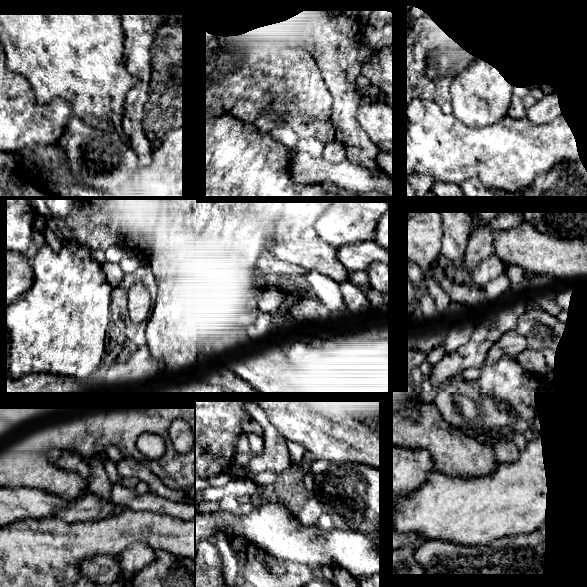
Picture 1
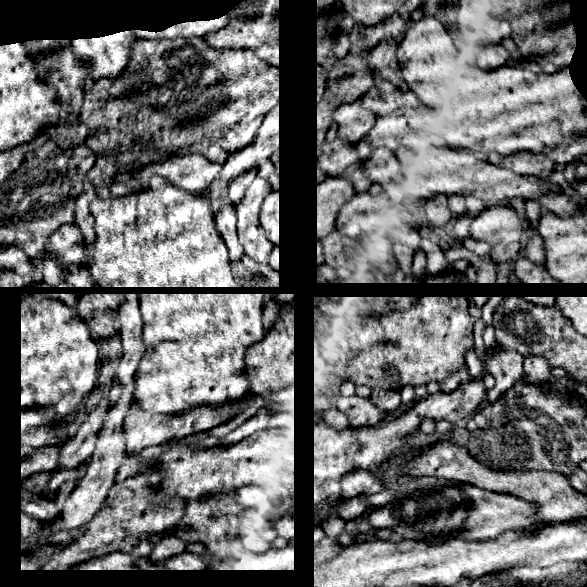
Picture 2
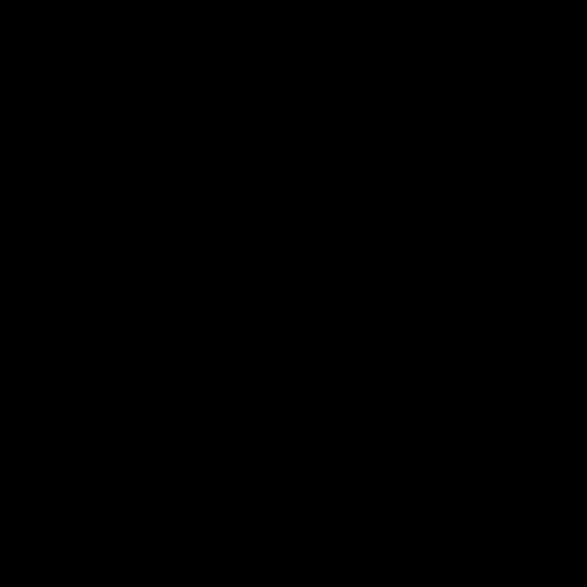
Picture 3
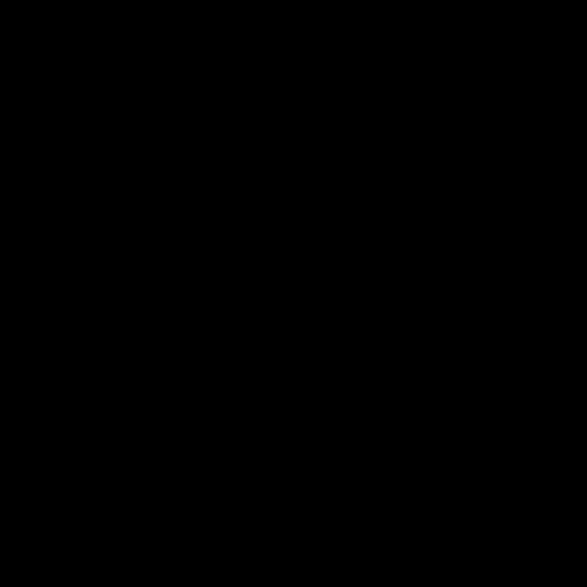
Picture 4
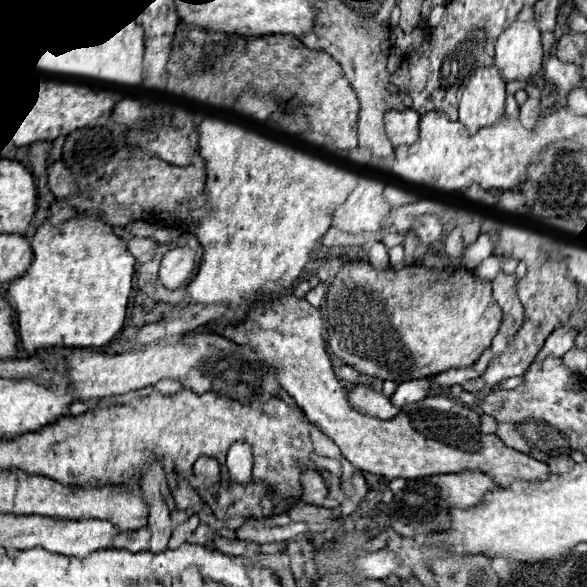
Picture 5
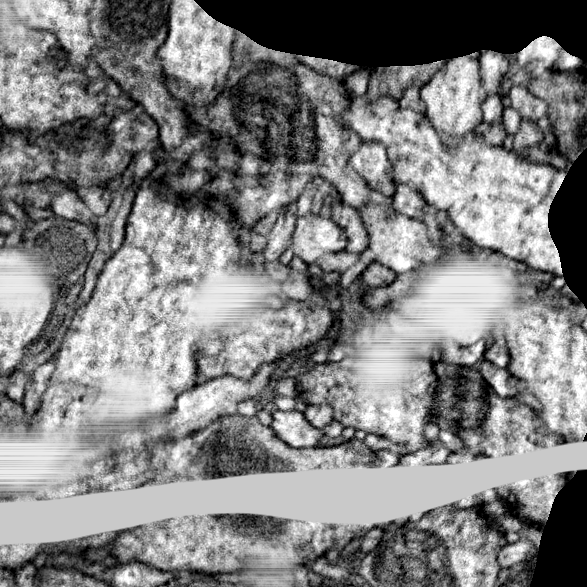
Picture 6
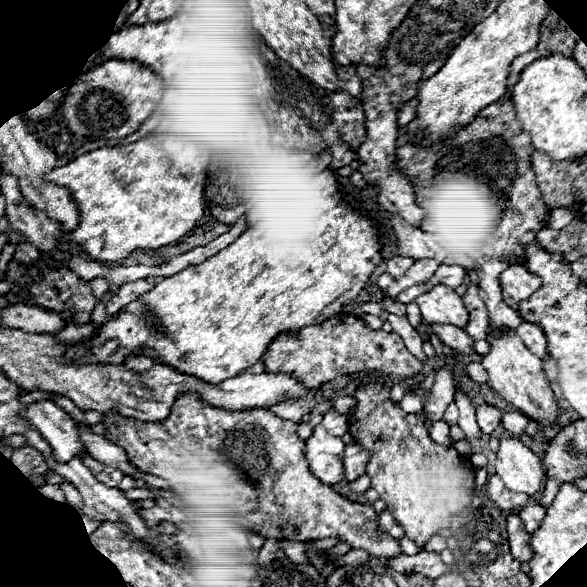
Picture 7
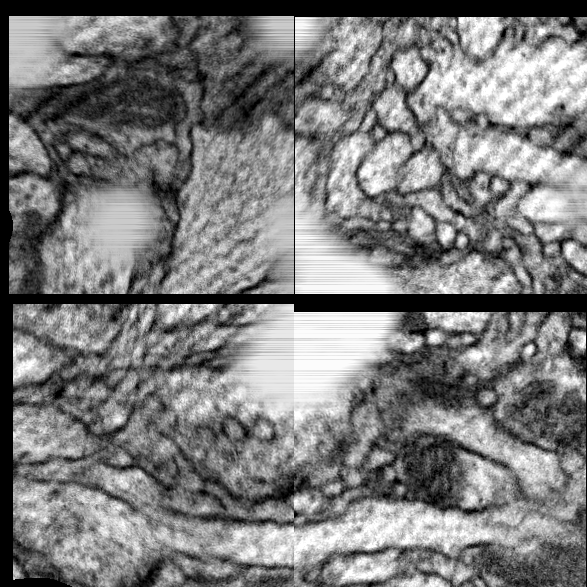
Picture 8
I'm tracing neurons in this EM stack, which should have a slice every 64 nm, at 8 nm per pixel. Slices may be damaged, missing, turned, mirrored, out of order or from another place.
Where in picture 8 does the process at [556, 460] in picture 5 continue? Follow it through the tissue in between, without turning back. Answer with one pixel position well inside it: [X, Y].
[573, 462]

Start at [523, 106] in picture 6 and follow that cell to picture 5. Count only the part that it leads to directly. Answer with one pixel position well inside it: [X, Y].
[567, 77]

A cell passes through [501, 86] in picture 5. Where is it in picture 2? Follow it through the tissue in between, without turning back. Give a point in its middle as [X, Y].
[426, 60]

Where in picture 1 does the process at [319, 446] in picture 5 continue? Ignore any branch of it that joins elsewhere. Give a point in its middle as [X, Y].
[277, 459]

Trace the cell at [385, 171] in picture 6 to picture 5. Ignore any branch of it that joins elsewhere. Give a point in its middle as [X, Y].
[403, 127]

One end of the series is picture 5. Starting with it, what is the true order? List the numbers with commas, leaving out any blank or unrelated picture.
5, 1, 8, 2, 7, 6

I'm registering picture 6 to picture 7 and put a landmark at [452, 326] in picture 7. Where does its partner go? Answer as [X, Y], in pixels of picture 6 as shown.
[338, 254]

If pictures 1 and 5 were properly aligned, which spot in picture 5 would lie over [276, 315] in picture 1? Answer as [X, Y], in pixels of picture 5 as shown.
[333, 284]

